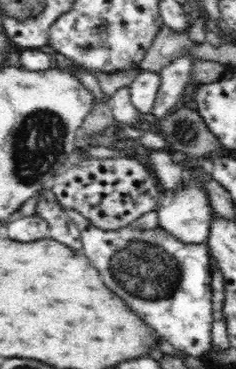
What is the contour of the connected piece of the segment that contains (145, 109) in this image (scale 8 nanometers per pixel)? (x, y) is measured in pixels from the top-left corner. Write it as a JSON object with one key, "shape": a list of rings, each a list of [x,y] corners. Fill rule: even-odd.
{"shape":[[[142,70],[128,86],[133,106],[144,116],[153,108],[160,80],[160,73]]]}

